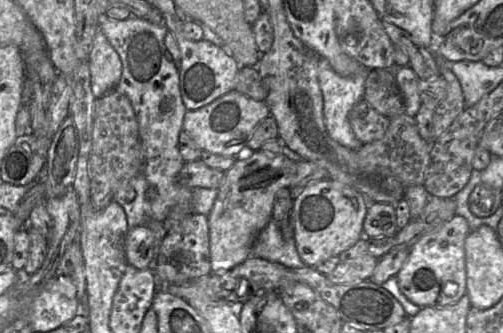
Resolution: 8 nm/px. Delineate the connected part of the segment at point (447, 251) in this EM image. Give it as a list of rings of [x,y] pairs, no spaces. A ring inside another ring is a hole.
[[[454,215],[432,232],[422,236],[411,248],[407,262],[397,275],[400,291],[420,307],[445,307],[456,304],[465,294],[465,240],[470,233],[465,218]]]

